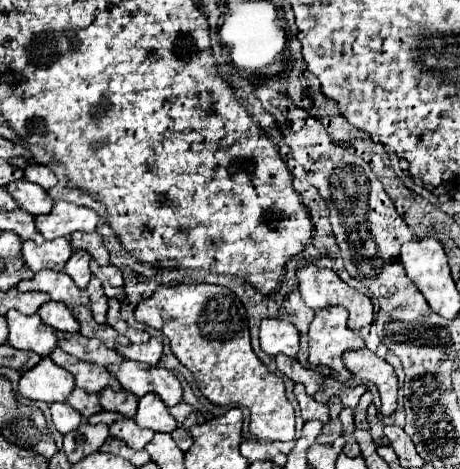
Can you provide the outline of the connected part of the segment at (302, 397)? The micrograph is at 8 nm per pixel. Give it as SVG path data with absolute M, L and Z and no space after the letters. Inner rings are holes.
M295 384L295 398L299 402L299 408L301 408L301 418L307 422L307 420L319 420L319 422L329 422L329 410L327 410L327 404L319 404L315 402L311 396L307 396L305 392L305 386L301 384Z

